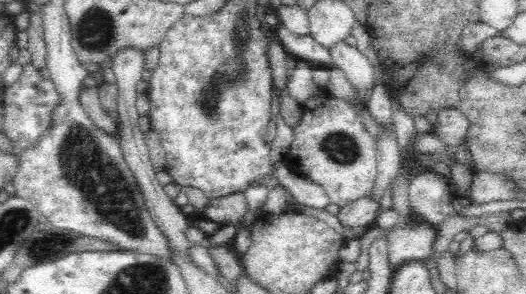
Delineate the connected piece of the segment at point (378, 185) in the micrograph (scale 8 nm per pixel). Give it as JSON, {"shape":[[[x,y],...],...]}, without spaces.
{"shape":[[[378,126],[377,167],[378,176],[369,193],[372,199],[381,199],[386,187],[399,175],[401,169],[400,153],[397,145],[395,126]]]}

